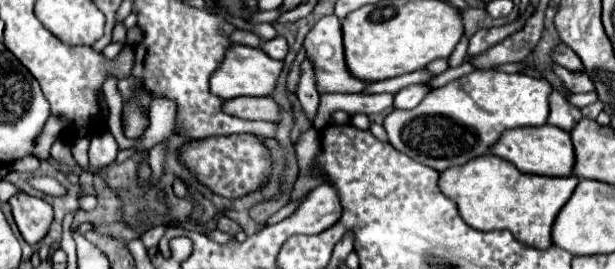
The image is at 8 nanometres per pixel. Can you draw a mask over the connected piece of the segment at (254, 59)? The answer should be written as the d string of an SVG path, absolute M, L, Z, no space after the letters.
M232 46L224 54L224 60L220 62L220 66L210 76L210 92L224 100L230 100L236 96L270 96L280 72L282 72L282 62L272 60L260 48Z

